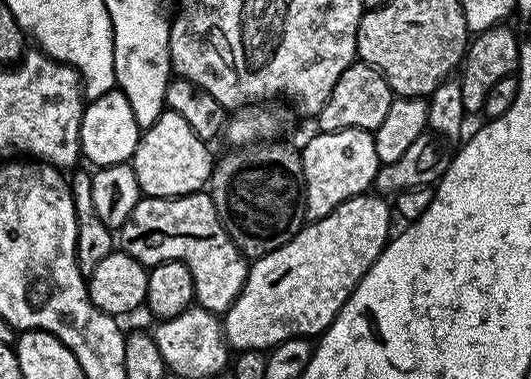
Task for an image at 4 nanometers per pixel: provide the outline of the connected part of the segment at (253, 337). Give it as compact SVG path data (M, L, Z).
M360 194L339 204L326 218L303 225L282 247L256 259L249 266L241 294L223 315L225 340L230 347L237 352L268 352L289 338L324 334L349 293L385 251L391 237L389 212L390 203L382 195Z

